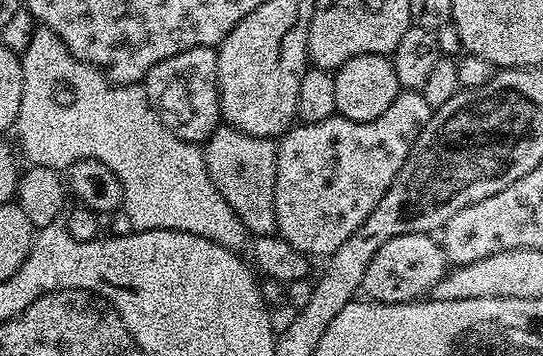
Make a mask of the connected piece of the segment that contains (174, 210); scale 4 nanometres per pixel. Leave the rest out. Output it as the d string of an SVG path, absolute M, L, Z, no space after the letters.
M38 28L35 29L34 35L32 36L32 40L28 44L28 48L26 51L23 52L23 54L20 55L22 60L22 75L24 76L24 92L20 96L20 112L18 113L18 120L16 123L16 131L18 130L18 142L17 145L20 147L22 145L22 150L24 153L26 153L26 162L29 163L31 166L47 166L48 168L52 168L53 170L62 172L65 171L67 168L69 168L71 165L73 165L74 162L80 161L82 158L95 158L98 161L102 161L104 165L107 165L108 168L112 170L116 174L116 176L120 180L120 184L123 185L123 202L121 204L121 209L126 210L128 216L131 217L131 224L133 226L133 229L135 231L140 230L175 230L176 232L188 232L192 236L200 236L201 238L207 238L208 240L212 240L216 244L220 244L221 246L227 247L227 248L238 248L238 245L243 242L244 239L247 237L248 231L245 226L242 225L242 222L238 219L236 215L232 212L232 208L228 204L228 200L224 200L224 196L220 196L220 192L216 188L216 184L211 180L210 173L208 172L208 168L206 167L206 155L203 153L201 149L195 143L192 142L185 142L184 140L180 140L173 134L173 132L166 127L158 118L158 113L156 113L151 107L150 107L150 101L146 98L146 92L145 89L141 85L138 84L131 84L128 86L119 86L117 84L112 85L109 78L106 77L105 74L102 73L102 71L97 70L94 66L89 66L87 62L80 62L76 56L72 56L72 52L68 52L68 48L65 46L64 43L60 40L60 36L56 36L56 32L52 32L51 30L45 29L45 28Z

